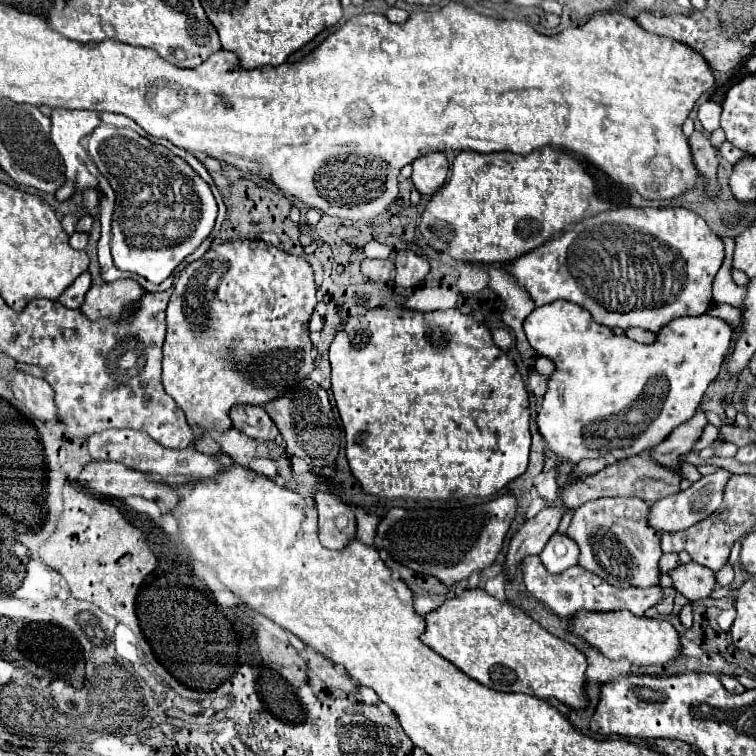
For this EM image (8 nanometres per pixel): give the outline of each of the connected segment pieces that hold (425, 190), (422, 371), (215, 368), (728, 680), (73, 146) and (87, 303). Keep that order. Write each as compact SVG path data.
M429 153L413 161L411 181L421 195L433 195L447 179L449 163L443 153Z
M405 307L393 309L369 309L365 315L351 317L345 327L335 335L329 347L329 361L331 361L331 381L333 381L333 395L339 409L339 415L345 425L347 437L347 461L351 473L359 481L363 493L387 497L387 499L465 499L467 497L488 498L503 489L509 481L517 479L525 473L529 463L529 447L531 447L531 433L529 433L529 393L525 391L523 379L517 373L515 363L509 359L505 351L501 351L491 331L477 323L473 317L463 315L459 309L447 311L411 311Z
M243 239L243 241L229 241L221 245L213 245L207 249L207 253L185 265L177 277L171 291L171 301L167 307L167 337L163 343L163 387L167 395L175 399L175 403L183 409L187 423L191 425L195 439L201 439L203 433L225 433L229 429L229 409L233 405L263 405L267 399L273 399L275 395L281 395L285 387L293 387L299 383L299 379L305 379L313 371L313 357L311 357L311 341L309 341L309 319L313 315L313 307L317 303L317 285L313 279L311 265L297 255L289 255L273 245L263 243L261 239Z
M721 675L719 679L721 679L723 687L725 687L729 693L743 693L743 691L745 691L745 687L743 687L735 677L731 677L731 675Z
M75 109L51 111L51 137L65 159L69 177L73 177L73 171L87 171L87 149L83 147L83 139L97 127L97 123L111 123L119 127L119 121L121 115L115 113Z
M119 279L115 283L91 285L79 311L91 321L99 317L119 319L123 315L125 305L137 301L143 293L145 293L143 287L133 279Z

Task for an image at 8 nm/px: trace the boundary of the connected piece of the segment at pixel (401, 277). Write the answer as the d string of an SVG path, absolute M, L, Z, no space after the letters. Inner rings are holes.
M399 251L395 255L395 267L397 267L395 283L399 287L415 287L429 273L429 263L423 257L415 255L413 251Z

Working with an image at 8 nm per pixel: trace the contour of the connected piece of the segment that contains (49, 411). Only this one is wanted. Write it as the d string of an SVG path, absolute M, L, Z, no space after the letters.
M15 371L15 377L11 381L11 391L15 399L21 399L21 403L41 421L57 419L55 401L53 401L53 389L45 379L37 379L25 371Z

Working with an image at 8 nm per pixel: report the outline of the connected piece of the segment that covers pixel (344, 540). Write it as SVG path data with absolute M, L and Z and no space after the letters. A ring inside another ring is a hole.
M317 493L315 505L319 511L319 539L327 549L345 549L357 537L353 511L333 493Z

